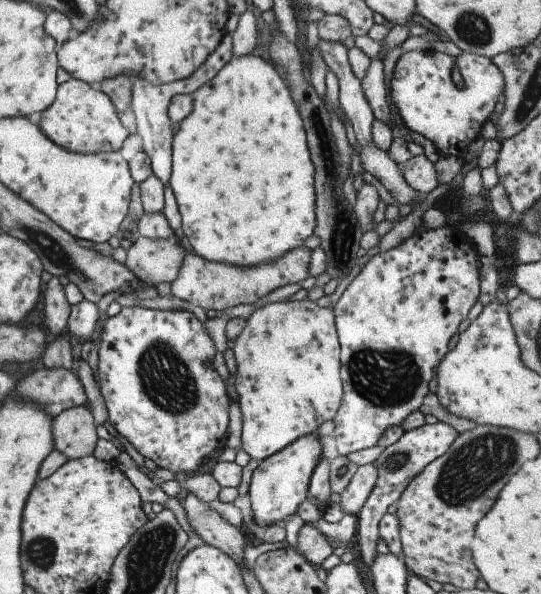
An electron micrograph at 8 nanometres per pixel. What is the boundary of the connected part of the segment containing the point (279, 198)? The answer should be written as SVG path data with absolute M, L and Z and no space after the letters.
M242 55L231 57L224 67L190 93L192 97L192 111L178 123L178 129L171 139L171 174L168 185L174 195L178 213L181 219L182 233L190 243L194 253L206 261L225 262L234 267L252 267L262 265L268 261L280 259L290 249L302 246L304 239L312 235L316 225L316 193L314 193L314 166L310 163L308 144L299 111L288 91L283 79L278 76L270 61L258 56Z

